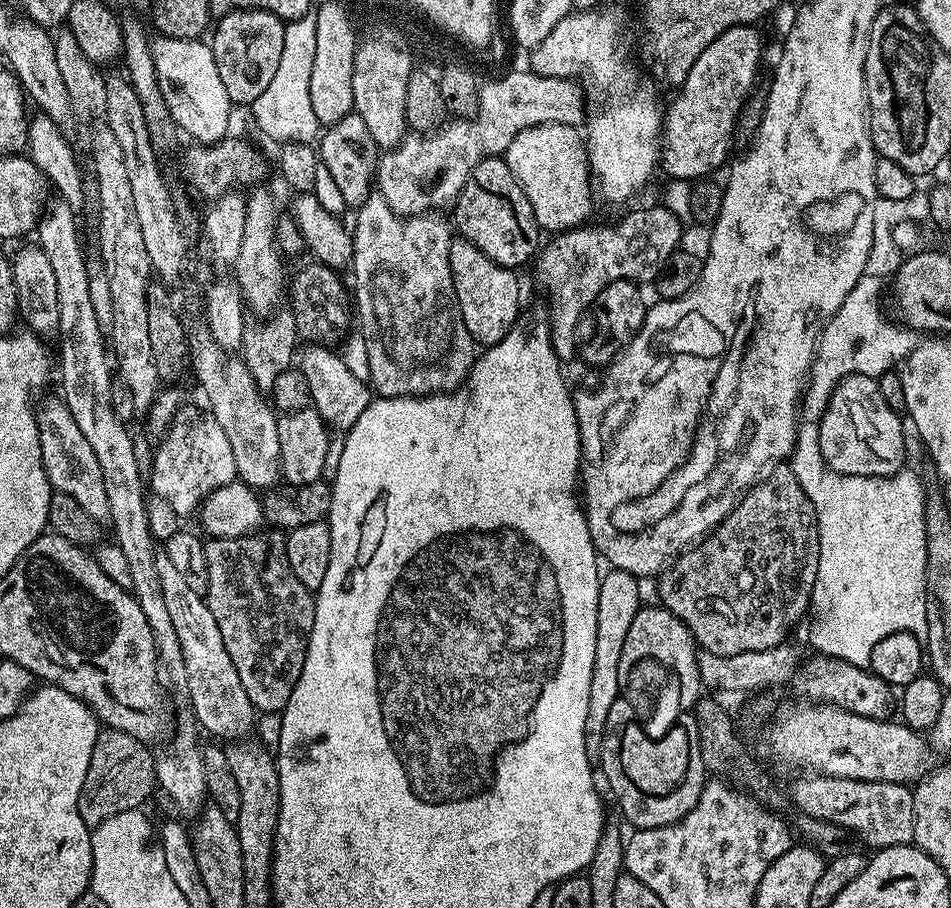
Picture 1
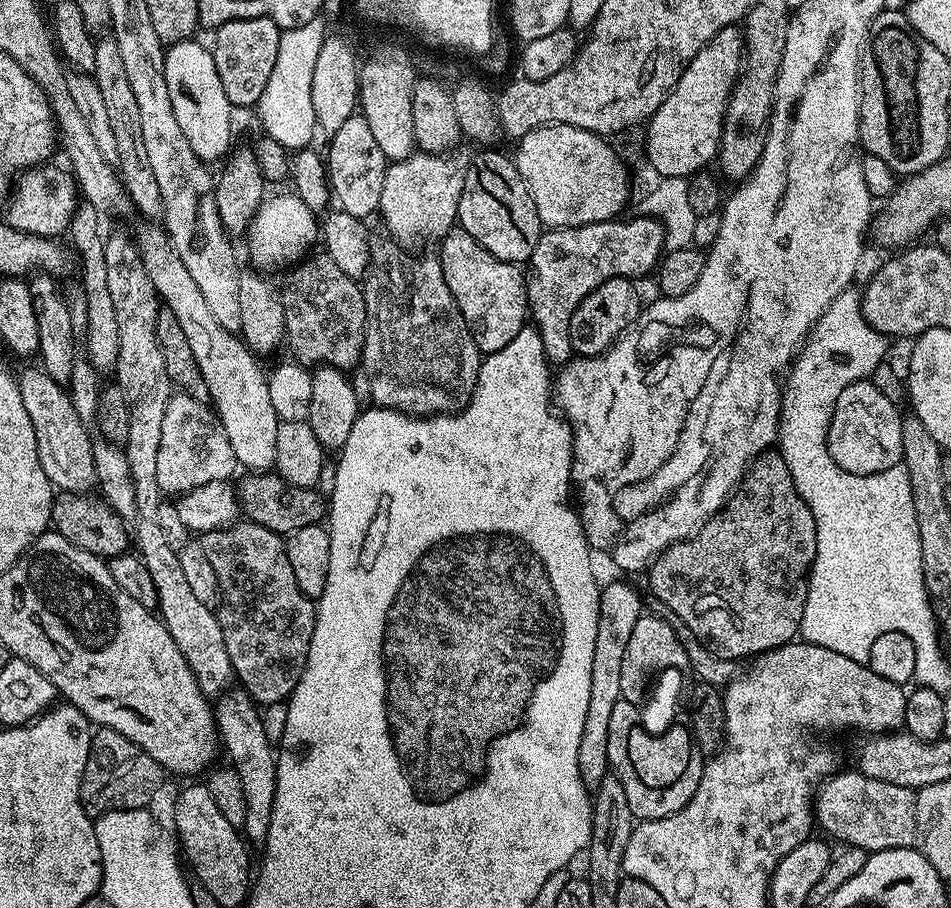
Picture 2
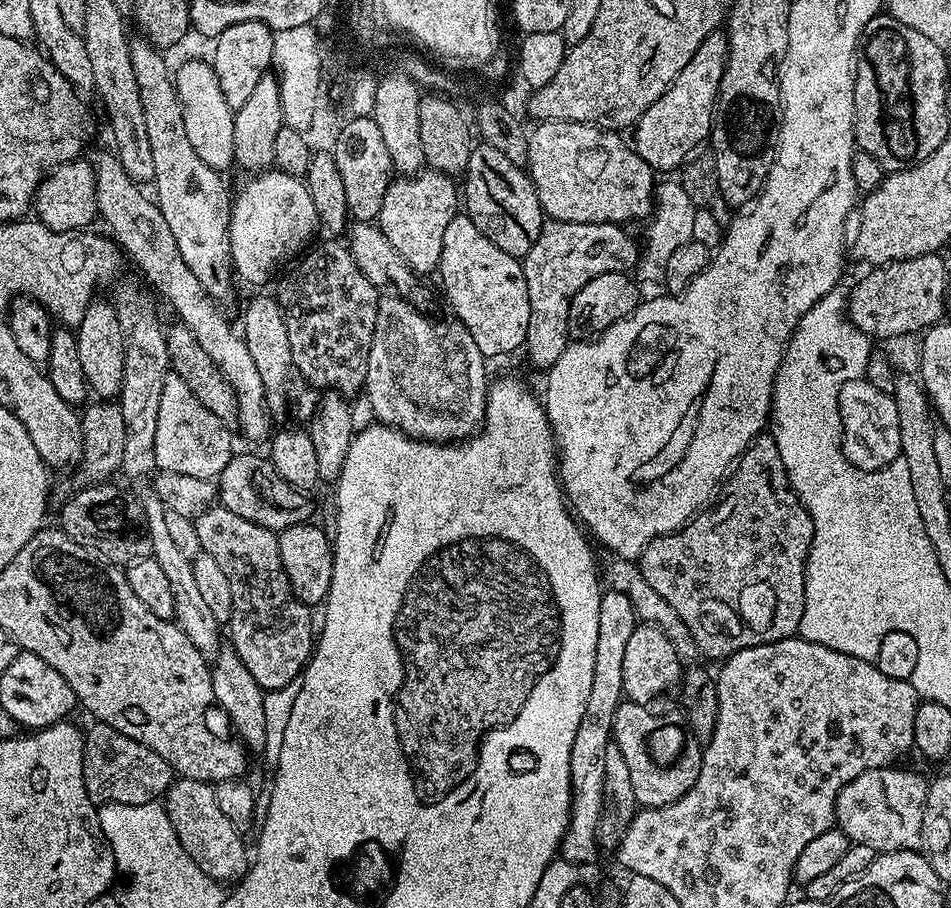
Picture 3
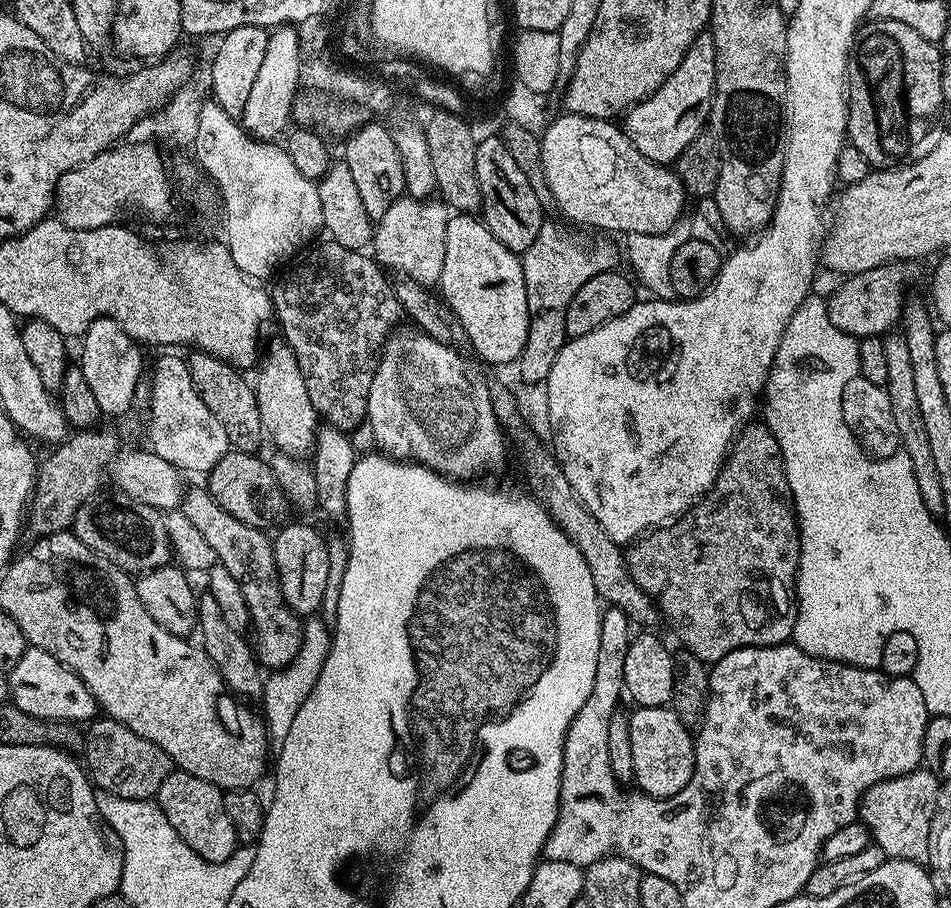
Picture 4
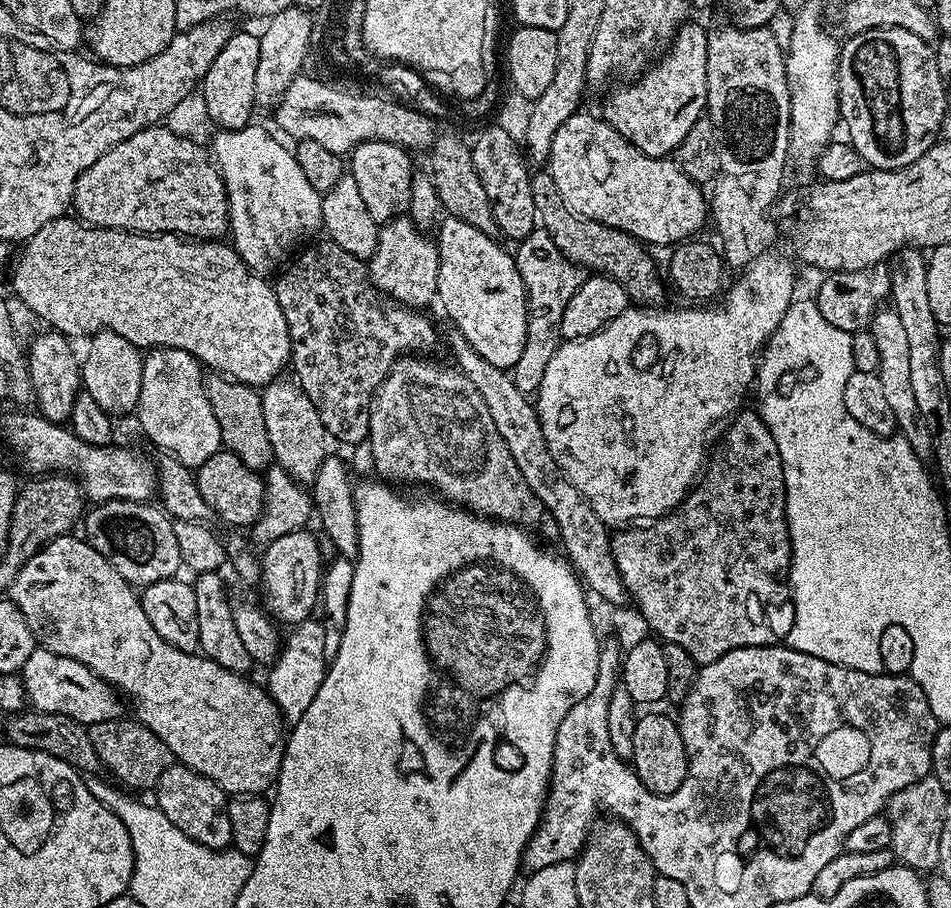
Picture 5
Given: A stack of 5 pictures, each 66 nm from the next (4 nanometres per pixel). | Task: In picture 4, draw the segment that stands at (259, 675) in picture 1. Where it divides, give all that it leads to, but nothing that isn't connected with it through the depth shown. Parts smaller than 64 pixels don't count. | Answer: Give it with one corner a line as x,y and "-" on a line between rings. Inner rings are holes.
204,486
187,489
182,510
186,518
190,518
190,522
194,522
198,530
202,530
206,542
210,542
210,550
214,550
218,563
230,570
234,582
238,582
242,590
242,598
246,598
254,655
259,660
261,669
284,669
294,662
295,655
298,654
303,634
302,620
282,598
269,533
254,526
246,526
246,522
238,522
234,514
226,514
226,510
222,510
222,506
214,502
214,498

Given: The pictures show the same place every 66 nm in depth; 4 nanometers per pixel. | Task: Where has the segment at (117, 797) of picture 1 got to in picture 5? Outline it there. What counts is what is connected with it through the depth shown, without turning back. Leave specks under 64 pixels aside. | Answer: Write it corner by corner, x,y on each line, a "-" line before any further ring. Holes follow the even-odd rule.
121,718
90,724
87,725
87,732
101,765
105,769
109,768
125,784
123,785
125,789
155,789
158,778
162,778
164,771
174,762
172,751
166,746
166,742
162,742
158,734
154,734
135,718

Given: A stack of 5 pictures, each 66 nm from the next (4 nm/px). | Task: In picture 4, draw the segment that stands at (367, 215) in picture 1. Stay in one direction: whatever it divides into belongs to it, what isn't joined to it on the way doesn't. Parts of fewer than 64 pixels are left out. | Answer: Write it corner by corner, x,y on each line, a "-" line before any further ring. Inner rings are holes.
415,326
407,327
397,327
384,341
370,386
366,422
376,439
376,448
394,460
421,464
461,482
475,477
472,476
475,472
488,472
498,467
504,460
506,436
496,421
490,384
464,357
463,351
434,342
434,338

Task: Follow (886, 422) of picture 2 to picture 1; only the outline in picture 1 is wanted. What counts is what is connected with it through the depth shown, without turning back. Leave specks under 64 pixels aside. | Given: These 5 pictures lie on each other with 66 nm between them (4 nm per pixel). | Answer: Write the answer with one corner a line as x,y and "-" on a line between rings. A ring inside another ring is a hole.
848,376
832,391
826,410
820,419
818,446
822,450
822,458
832,472
843,476
871,478
874,476
892,476
901,471
904,464
904,428
900,425
902,416
886,404
886,399
879,389
879,382
871,376

